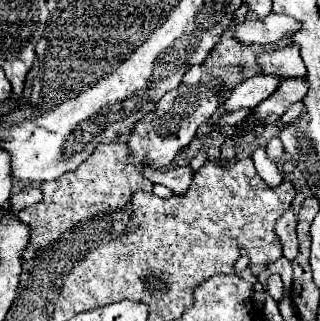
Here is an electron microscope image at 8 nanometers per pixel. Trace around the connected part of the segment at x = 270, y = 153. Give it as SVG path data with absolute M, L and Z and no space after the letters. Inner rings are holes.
M278 137L272 138L266 147L267 156L271 160L278 160L283 157L283 144Z

